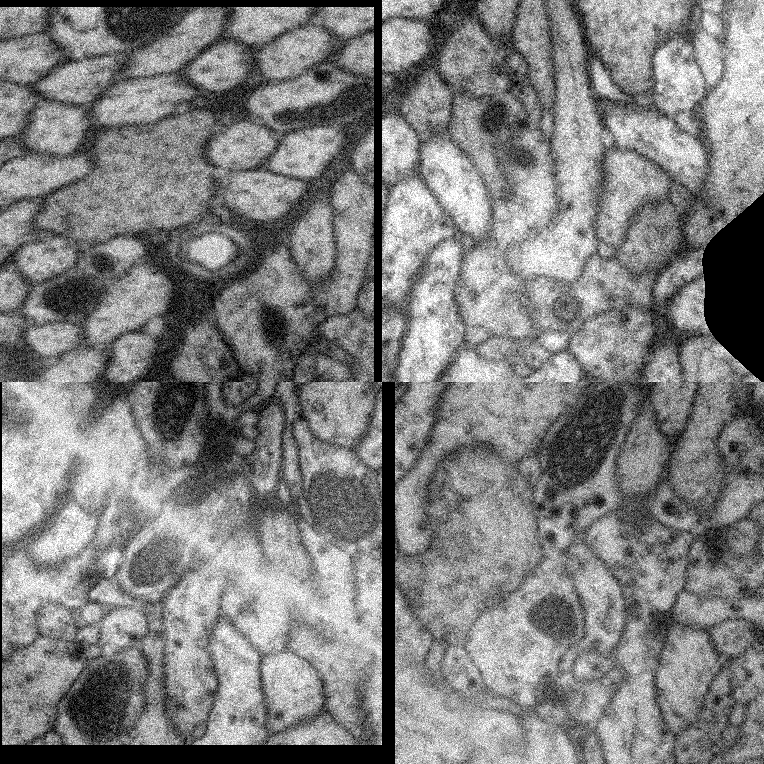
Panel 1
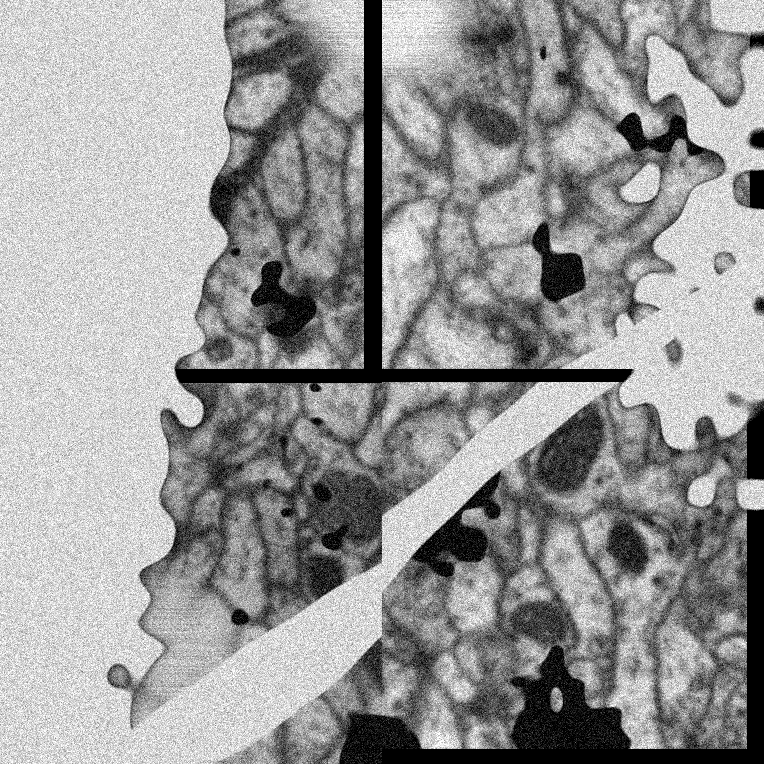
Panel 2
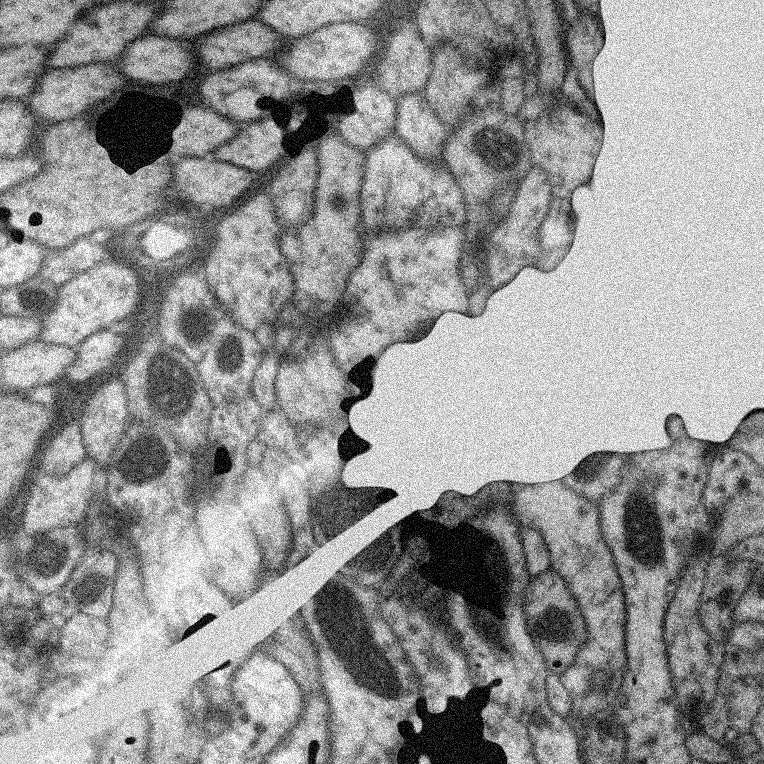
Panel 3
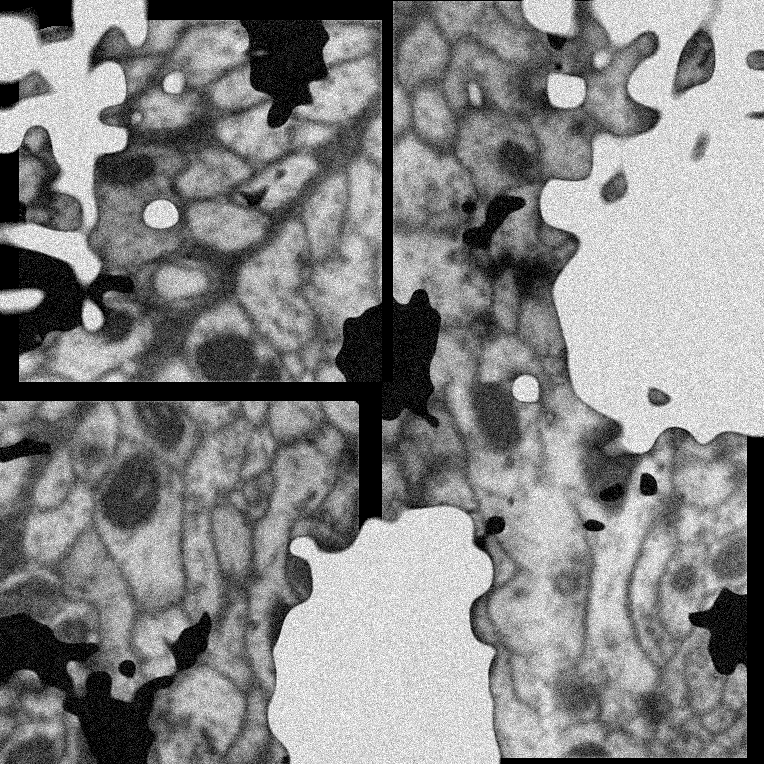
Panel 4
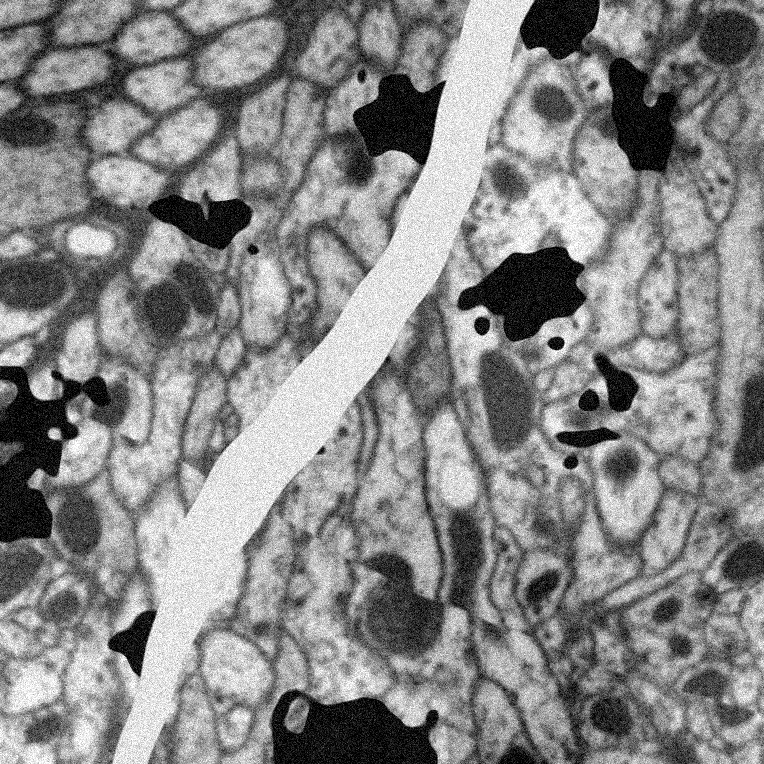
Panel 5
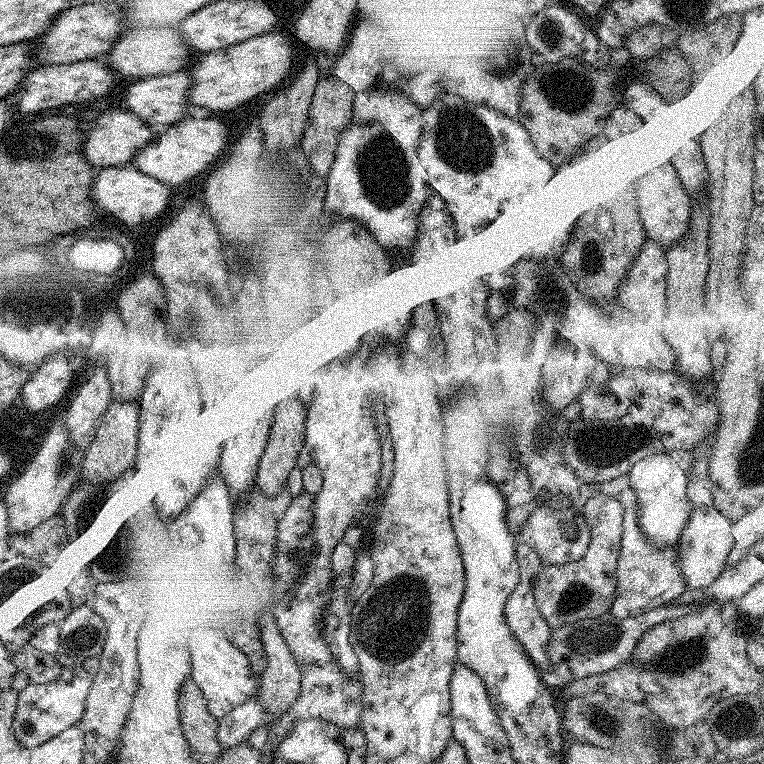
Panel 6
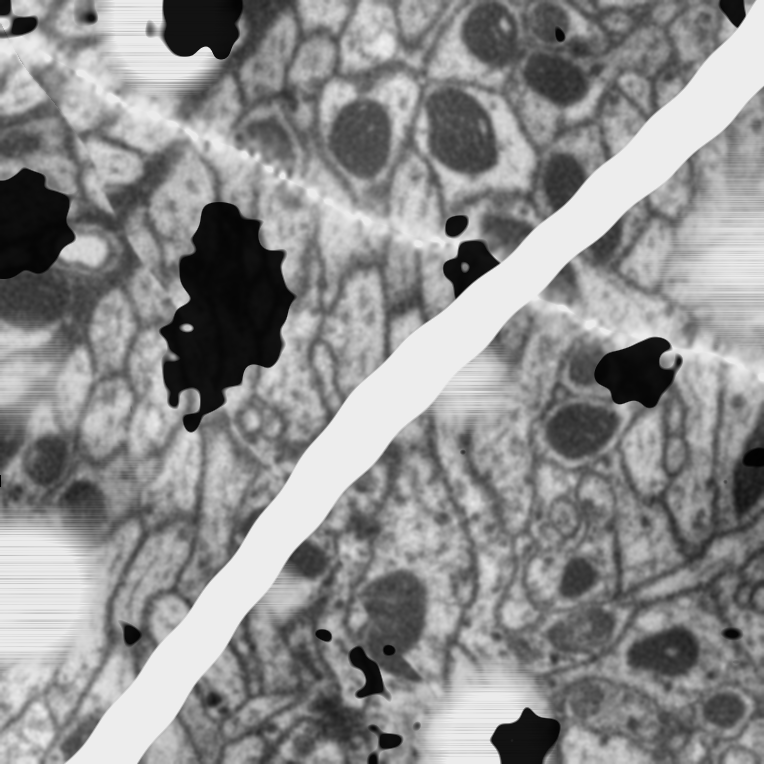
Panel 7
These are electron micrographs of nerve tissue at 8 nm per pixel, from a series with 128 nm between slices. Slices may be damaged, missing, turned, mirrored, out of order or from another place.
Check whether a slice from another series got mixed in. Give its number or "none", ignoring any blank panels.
none

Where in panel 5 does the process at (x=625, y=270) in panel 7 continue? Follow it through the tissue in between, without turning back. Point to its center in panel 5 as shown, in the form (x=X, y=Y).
(x=657, y=299)

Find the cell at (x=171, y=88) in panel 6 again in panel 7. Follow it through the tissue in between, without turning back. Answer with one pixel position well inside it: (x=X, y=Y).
(x=100, y=64)

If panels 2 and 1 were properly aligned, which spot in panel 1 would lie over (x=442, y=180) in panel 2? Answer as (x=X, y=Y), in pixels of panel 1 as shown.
(x=468, y=215)

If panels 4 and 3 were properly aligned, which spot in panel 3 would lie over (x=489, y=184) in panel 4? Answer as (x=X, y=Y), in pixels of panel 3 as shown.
(x=465, y=168)

